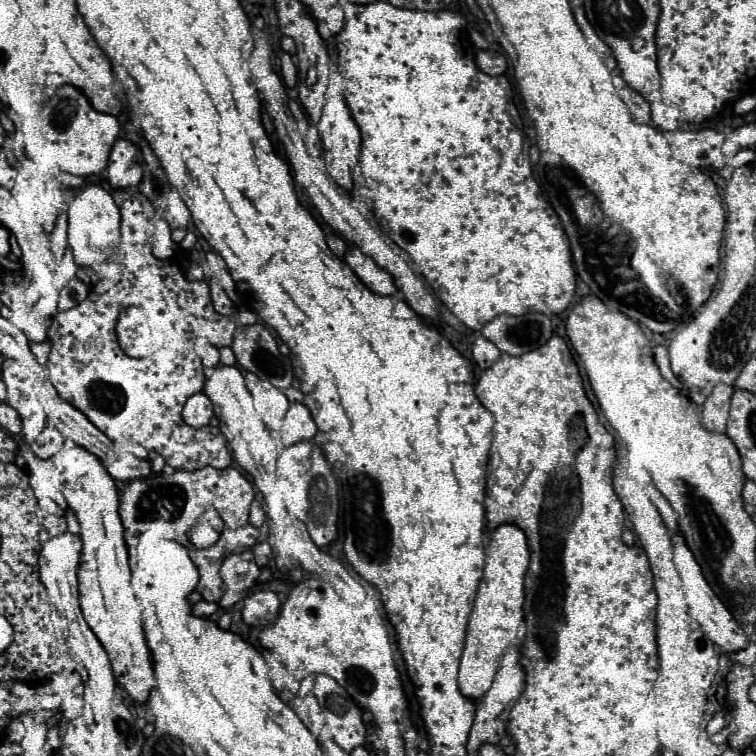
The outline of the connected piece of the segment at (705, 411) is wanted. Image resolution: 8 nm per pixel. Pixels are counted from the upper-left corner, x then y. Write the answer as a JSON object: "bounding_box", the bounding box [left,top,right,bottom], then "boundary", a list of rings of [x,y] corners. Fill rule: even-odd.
{"bounding_box":[702,385,734,433],"boundary":[[[716,385],[706,401],[702,403],[702,425],[710,431],[722,433],[726,429],[728,411],[730,411],[730,399],[734,395],[732,385]]]}

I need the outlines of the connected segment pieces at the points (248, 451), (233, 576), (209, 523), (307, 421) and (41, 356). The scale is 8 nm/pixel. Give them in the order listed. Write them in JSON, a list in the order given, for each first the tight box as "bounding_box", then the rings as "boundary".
[{"bounding_box":[204,365,280,497],"boundary":[[[220,365],[208,377],[204,393],[210,397],[210,401],[214,405],[214,415],[220,419],[220,431],[228,439],[228,445],[232,449],[236,463],[252,475],[256,489],[264,497],[268,497],[268,493],[276,485],[276,461],[280,457],[280,451],[278,451],[278,443],[272,439],[266,423],[254,409],[252,395],[248,393],[248,389],[244,385],[244,375],[240,373],[238,367]]]},{"bounding_box":[220,549,260,591],"boundary":[[[242,549],[242,551],[234,551],[226,555],[220,565],[220,575],[226,583],[226,589],[230,591],[250,589],[260,575],[252,549]]]},{"bounding_box":[190,511,222,547],"boundary":[[[206,511],[198,525],[190,531],[190,539],[192,539],[192,545],[194,547],[210,547],[214,545],[214,541],[218,539],[222,531],[222,519],[218,517],[218,513],[214,511]]]},{"bounding_box":[280,403,316,447],"boundary":[[[292,403],[282,419],[280,441],[284,447],[290,447],[298,441],[310,441],[316,433],[316,425],[312,421],[310,411],[302,403]]]},{"bounding_box":[30,337,52,367],"boundary":[[[46,337],[46,339],[40,341],[40,343],[30,343],[30,349],[32,349],[32,353],[36,355],[36,361],[38,361],[42,367],[46,367],[46,365],[48,365],[50,351],[52,351],[52,343],[50,343],[50,339]]]}]

